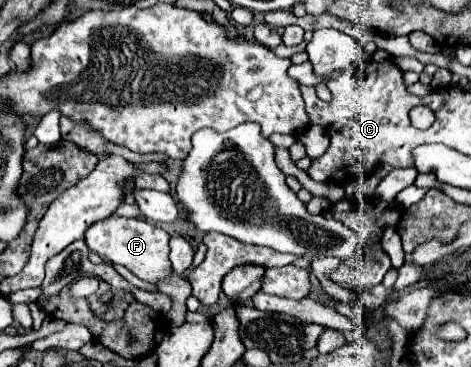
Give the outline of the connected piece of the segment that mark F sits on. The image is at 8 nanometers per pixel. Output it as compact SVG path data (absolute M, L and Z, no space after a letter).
M110 216L104 220L98 220L94 226L86 230L86 246L102 256L104 260L110 260L112 264L126 266L132 274L136 274L140 280L146 280L150 284L158 284L160 280L166 280L172 276L172 264L168 258L168 240L170 236L150 222L138 220L138 218L120 218Z

